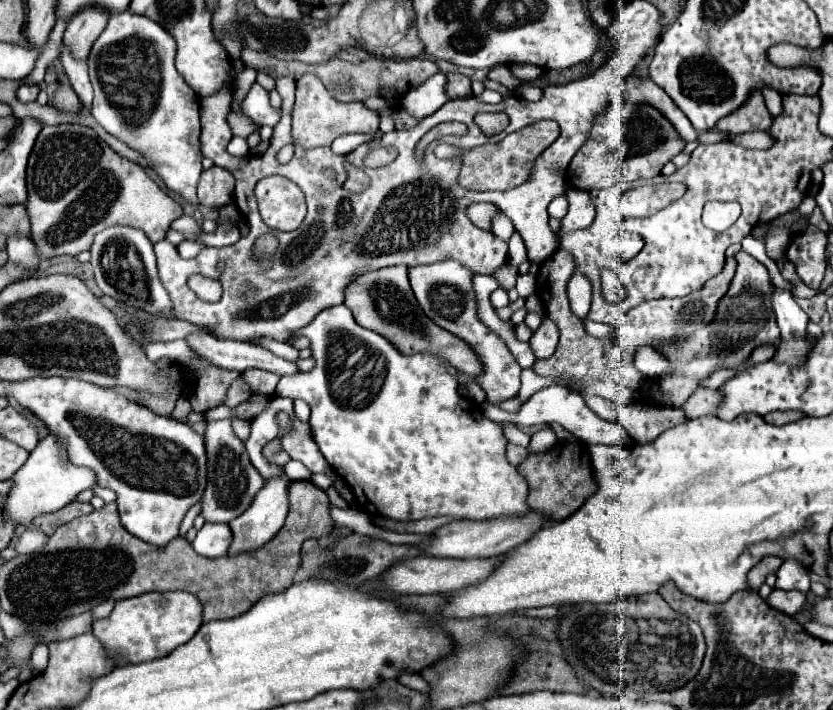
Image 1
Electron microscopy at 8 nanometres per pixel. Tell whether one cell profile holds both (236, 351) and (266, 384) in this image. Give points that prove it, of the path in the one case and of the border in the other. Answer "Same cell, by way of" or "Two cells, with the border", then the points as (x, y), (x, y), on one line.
Two cells, with the border (242, 374), (249, 369), (260, 369), (276, 373), (280, 377)

